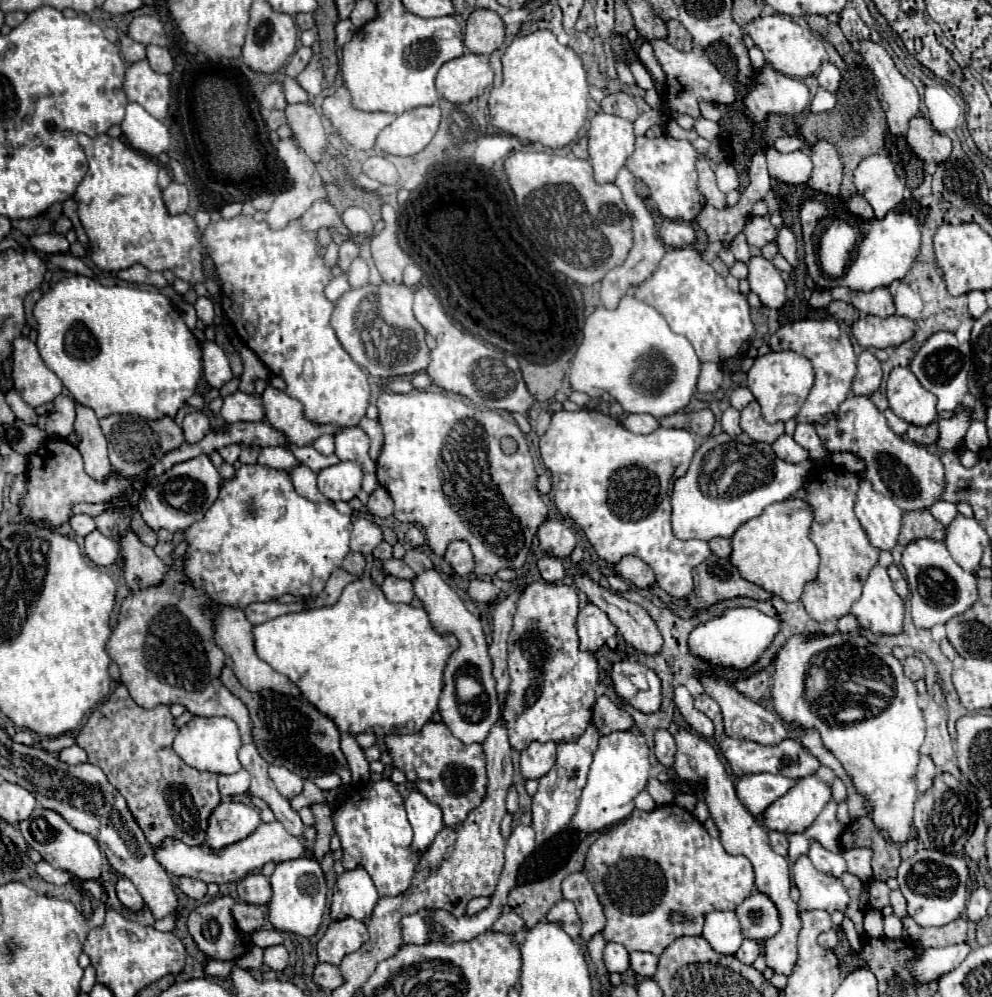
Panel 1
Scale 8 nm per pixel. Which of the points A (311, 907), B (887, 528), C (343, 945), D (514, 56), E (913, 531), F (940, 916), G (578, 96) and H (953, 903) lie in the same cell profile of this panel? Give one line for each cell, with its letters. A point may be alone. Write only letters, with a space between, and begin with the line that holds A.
A
B
C
D G
E
F H

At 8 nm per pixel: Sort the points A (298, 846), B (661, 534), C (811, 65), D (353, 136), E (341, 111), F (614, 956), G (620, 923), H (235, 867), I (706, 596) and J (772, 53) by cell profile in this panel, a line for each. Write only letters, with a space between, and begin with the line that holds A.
A H
B
C J
D E
F
G
I

